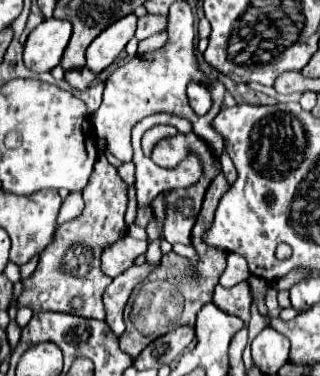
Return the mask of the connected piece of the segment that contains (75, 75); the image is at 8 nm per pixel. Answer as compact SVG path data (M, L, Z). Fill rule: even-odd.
M83 66L83 68L73 68L73 70L67 70L65 72L65 80L73 86L73 88L79 88L79 90L85 90L91 82L93 82L95 74Z

